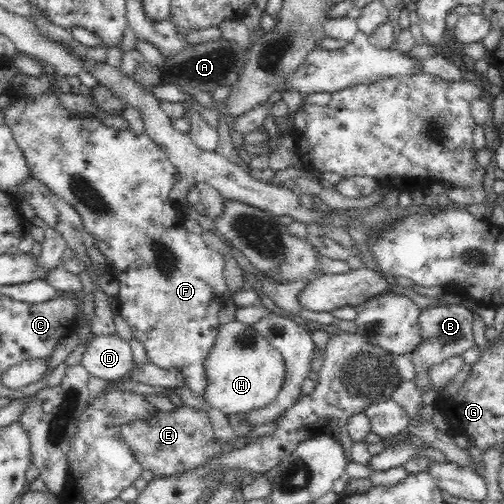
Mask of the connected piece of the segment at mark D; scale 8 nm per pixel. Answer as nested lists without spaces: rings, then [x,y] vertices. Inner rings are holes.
[[[101,335],[88,342],[81,364],[89,376],[110,382],[126,376],[132,362],[129,342],[117,335]]]

